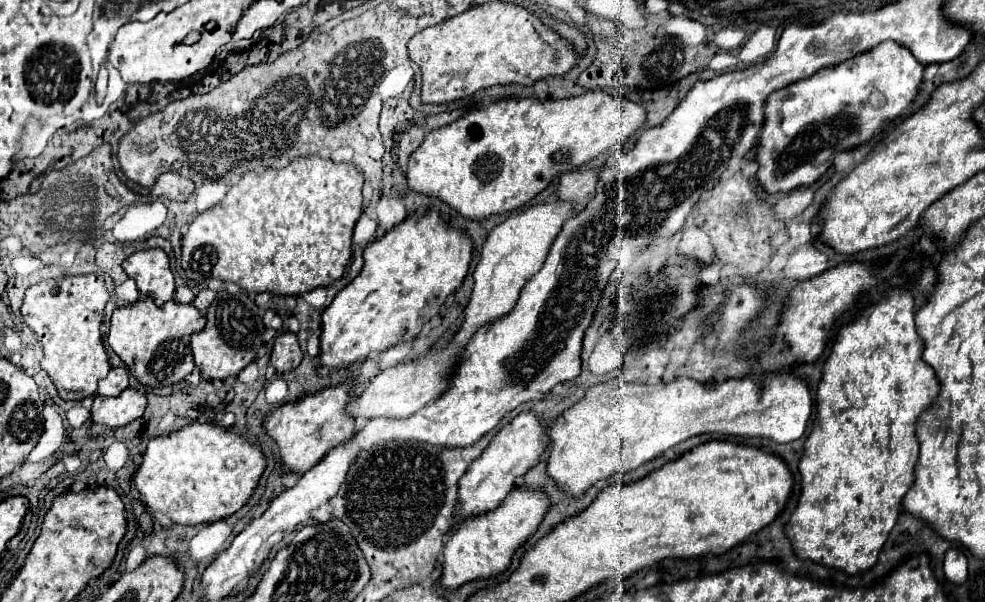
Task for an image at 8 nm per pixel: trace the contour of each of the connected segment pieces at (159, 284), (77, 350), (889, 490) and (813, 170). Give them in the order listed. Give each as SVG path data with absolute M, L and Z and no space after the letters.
M137 251L125 259L123 269L137 283L137 289L143 297L153 299L157 305L171 301L175 283L165 251Z
M99 273L43 281L27 289L21 315L43 345L41 367L55 383L61 399L75 401L97 393L97 383L109 373L109 361L99 333L109 293Z
M909 283L893 287L885 299L881 299L879 303L867 307L855 321L841 327L841 331L835 337L831 355L827 357L827 361L823 365L823 379L821 379L819 391L817 391L817 421L813 425L813 431L811 431L809 439L805 441L805 451L803 451L803 457L801 457L801 463L799 463L799 473L801 473L801 479L803 479L801 497L799 497L797 509L793 511L793 515L791 515L791 519L785 527L785 533L793 541L797 557L811 559L811 561L823 563L827 567L837 567L837 569L843 569L847 573L859 573L859 571L865 571L865 569L875 565L875 561L879 557L879 551L881 551L883 543L887 541L889 531L897 523L897 517L901 513L903 495L907 493L909 483L913 483L913 463L917 461L917 455L919 455L919 439L917 439L917 433L915 433L917 421L919 421L921 413L929 411L935 405L935 401L939 397L939 391L941 391L939 381L935 379L933 369L929 369L929 365L921 361L921 339L915 331L913 295L911 295L911 289L909 289Z
M885 41L867 53L861 53L837 67L817 71L817 75L803 79L801 83L791 83L769 97L765 105L765 127L759 139L759 171L757 179L761 187L769 193L789 193L791 189L815 183L831 165L837 153L851 151L867 143L873 135L883 129L885 121L893 121L903 113L905 107L915 99L915 91L923 81L923 65L913 59L913 53L899 43Z

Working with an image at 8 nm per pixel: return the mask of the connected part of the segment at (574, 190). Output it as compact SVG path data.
M573 171L567 175L559 177L559 189L557 189L557 199L573 203L573 213L581 213L589 199L593 199L597 183L597 173L595 171Z

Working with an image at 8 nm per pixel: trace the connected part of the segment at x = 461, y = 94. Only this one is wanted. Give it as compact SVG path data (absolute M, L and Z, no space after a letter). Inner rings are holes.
M489 3L427 27L411 37L409 59L421 67L423 103L451 103L495 85L531 85L545 77L565 75L577 61L575 49L515 3Z

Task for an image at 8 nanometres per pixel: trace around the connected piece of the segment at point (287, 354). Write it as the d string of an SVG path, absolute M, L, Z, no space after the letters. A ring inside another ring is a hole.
M289 331L287 333L281 333L275 339L269 365L277 373L287 373L287 371L293 371L301 363L301 359L303 359L303 351L299 347L297 335L295 333L289 333Z

